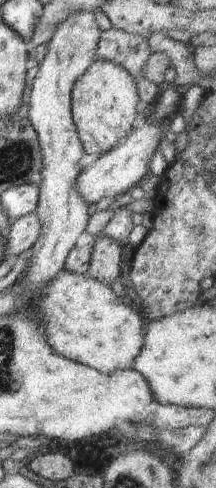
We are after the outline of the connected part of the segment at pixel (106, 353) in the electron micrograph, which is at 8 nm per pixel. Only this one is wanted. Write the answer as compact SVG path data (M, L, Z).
M63 269L59 276L47 286L45 294L39 296L39 316L43 320L43 328L47 332L47 340L55 352L63 358L83 364L101 374L113 374L115 371L131 369L131 364L145 344L147 323L140 312L132 310L132 303L127 302L115 292L111 286L100 284L89 277L73 274Z

